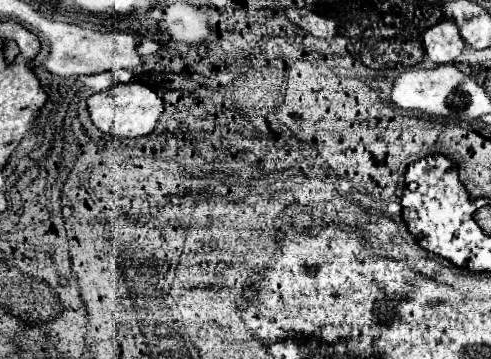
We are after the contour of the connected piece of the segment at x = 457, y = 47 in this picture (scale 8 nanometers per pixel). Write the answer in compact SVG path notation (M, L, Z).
M452 20L438 22L436 26L428 28L422 38L424 38L426 56L434 64L452 62L464 50L464 42L462 42L462 38L458 34L456 24L452 24Z

